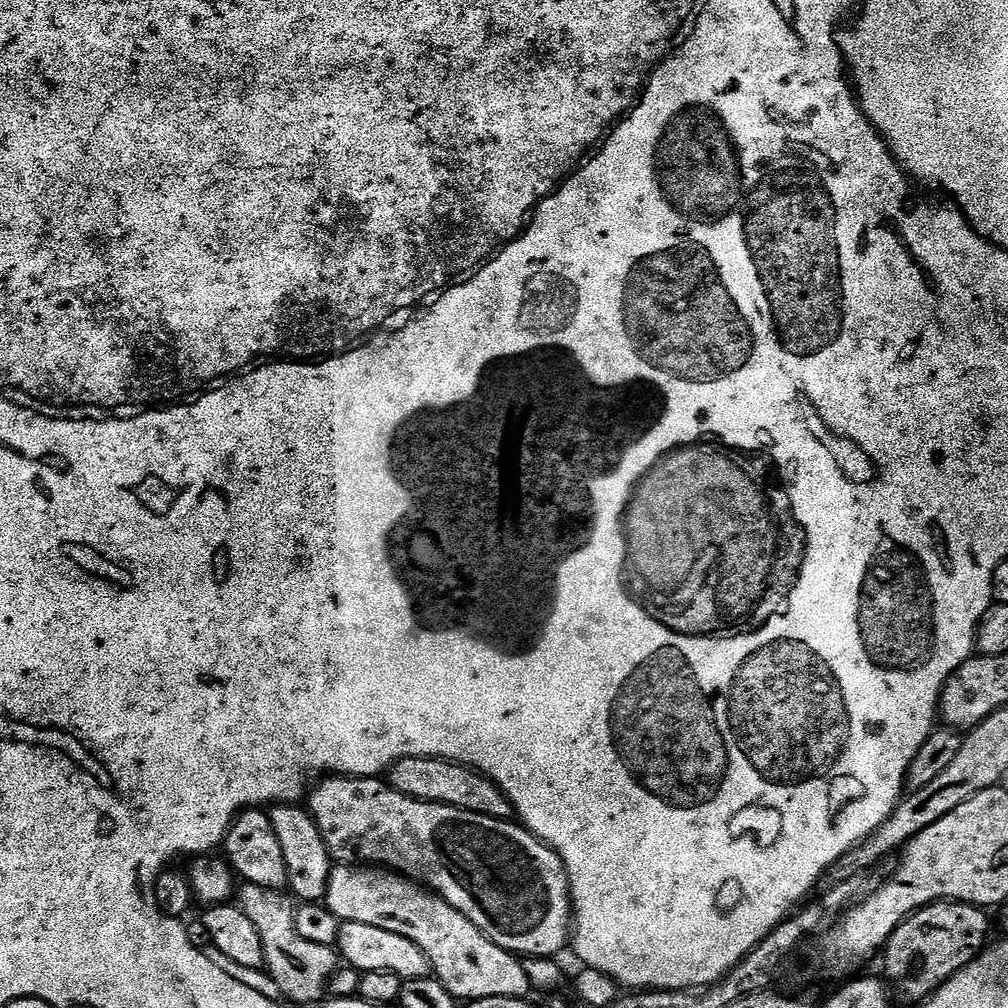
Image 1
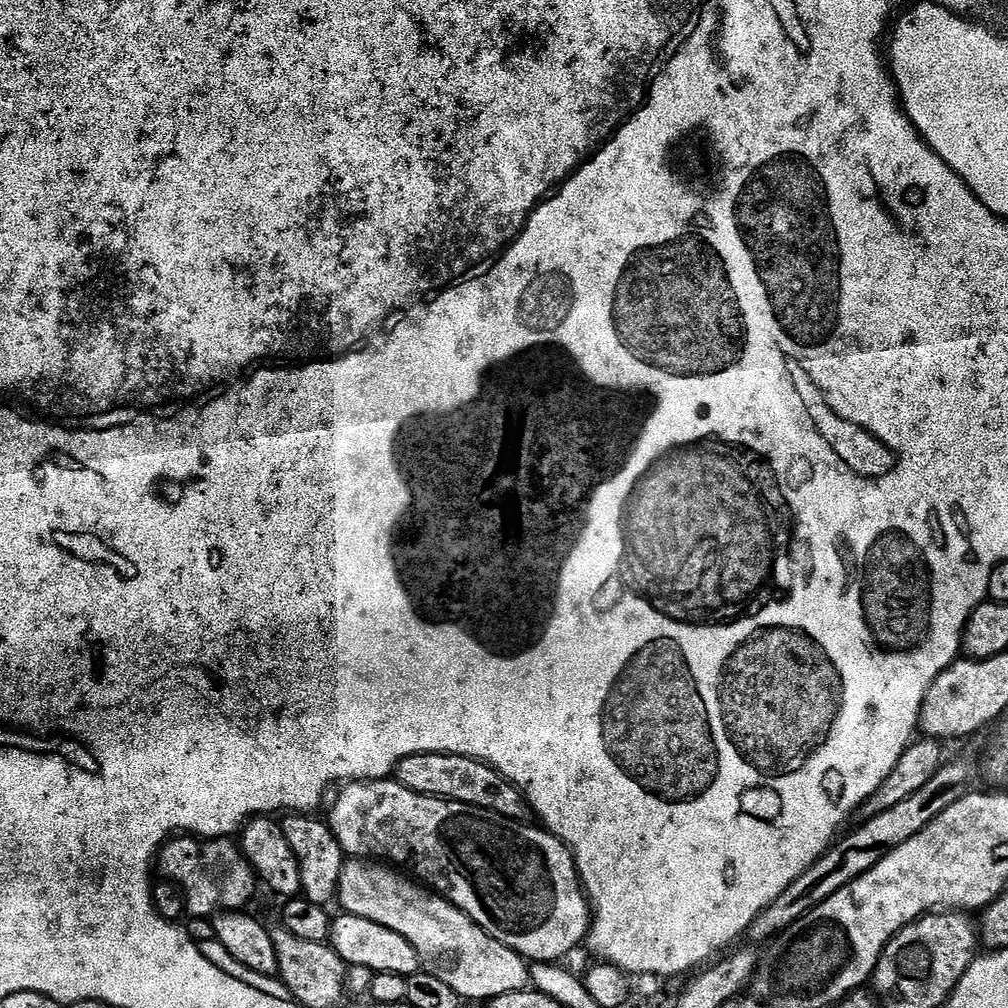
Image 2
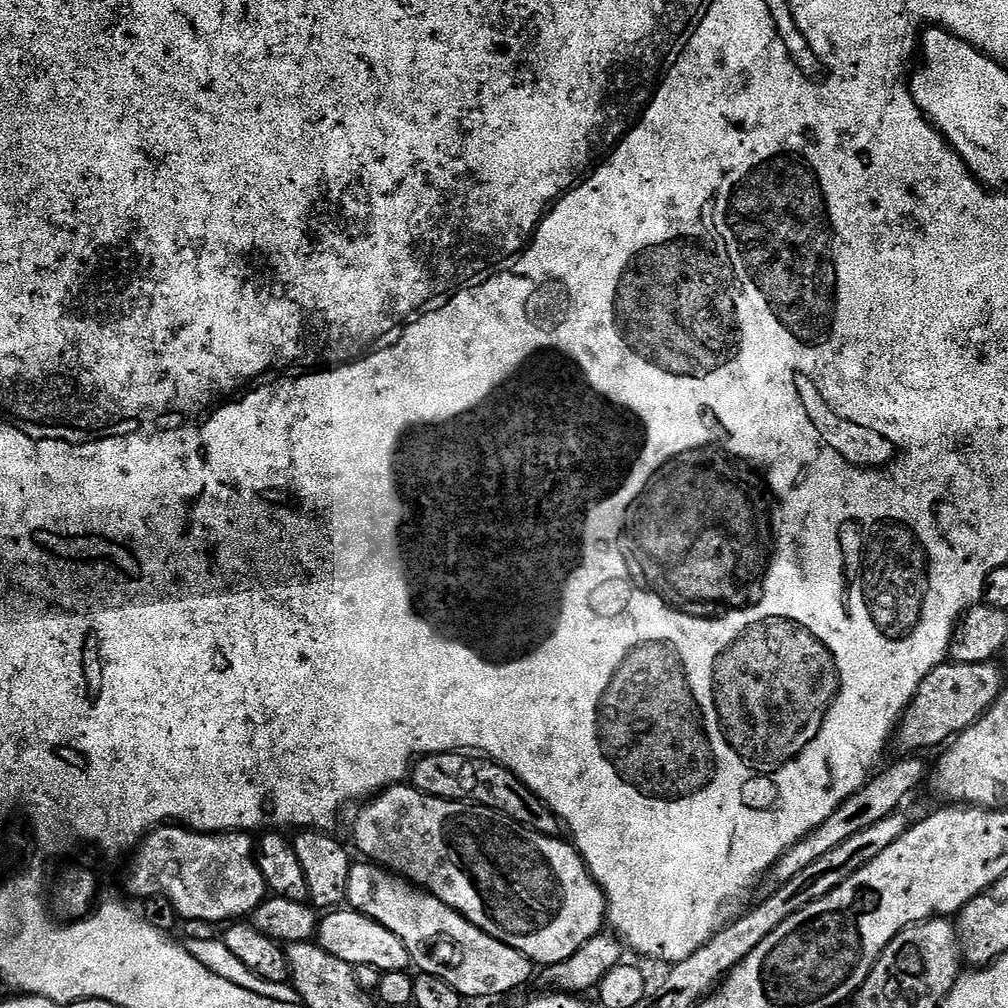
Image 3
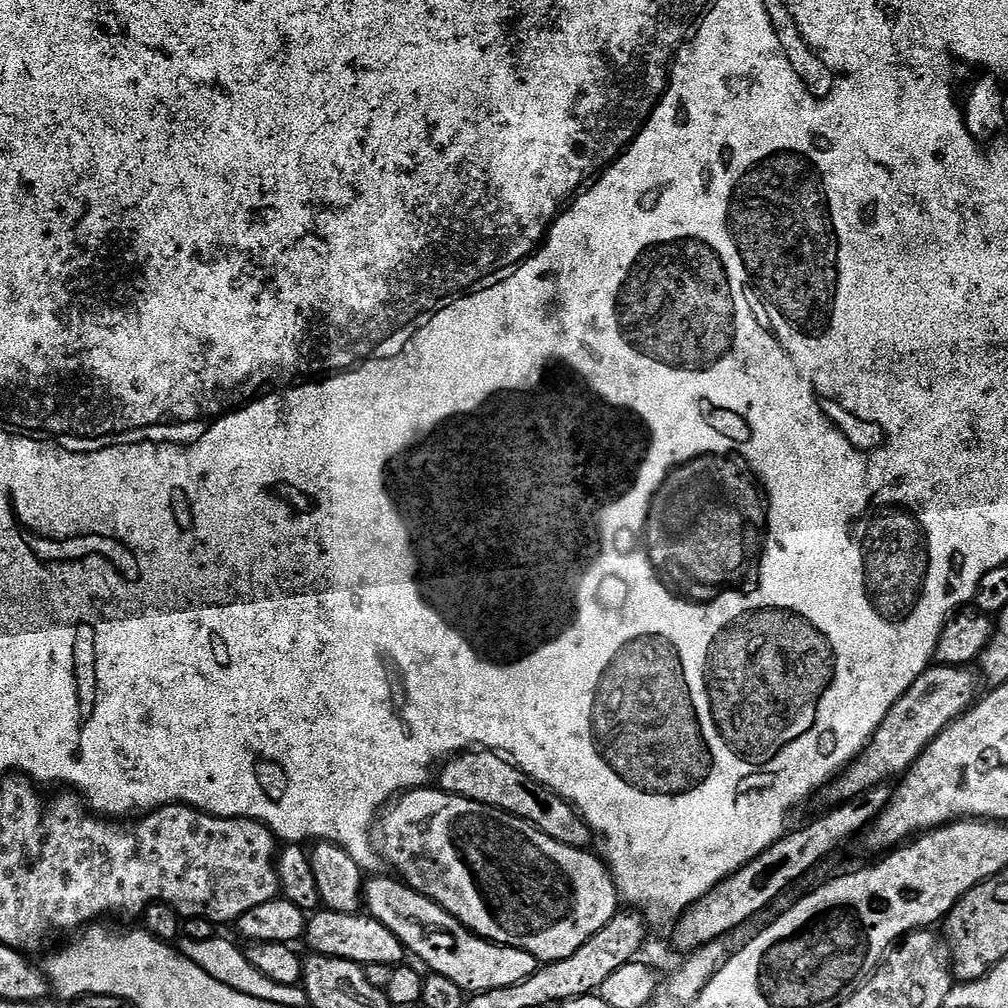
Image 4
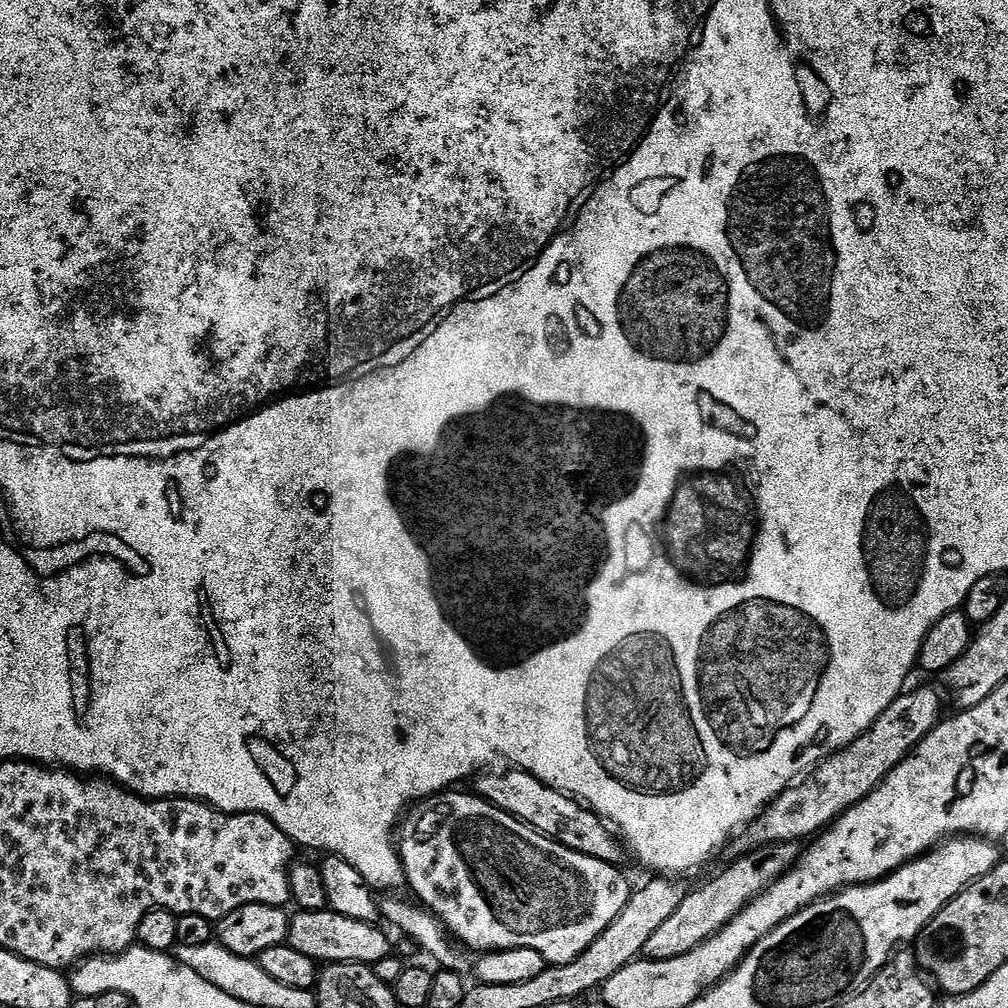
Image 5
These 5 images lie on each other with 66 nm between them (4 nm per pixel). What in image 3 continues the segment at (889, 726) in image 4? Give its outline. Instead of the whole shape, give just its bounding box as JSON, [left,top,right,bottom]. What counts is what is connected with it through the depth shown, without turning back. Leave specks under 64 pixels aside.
[894,662,1006,754]

